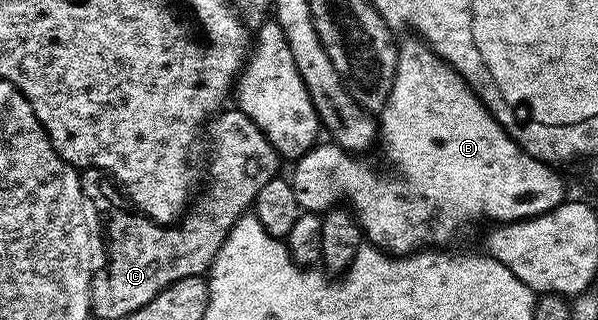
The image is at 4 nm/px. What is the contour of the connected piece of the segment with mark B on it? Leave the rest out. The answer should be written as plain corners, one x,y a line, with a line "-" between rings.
411,36
408,42
400,41
397,49
399,51
399,59
397,60
397,68
395,69
395,79
393,80
393,88
389,92
389,100
381,111
381,146
383,142
383,150
387,153
387,158
391,161
391,166
396,170
397,175
382,174
375,166
370,166
366,162
366,157
352,156
348,151
342,150
341,147
335,145
330,140
320,141
314,145
307,154
300,157
295,163
295,171
289,174
289,181
293,188
293,196
297,196
297,204
300,211
310,212
322,215
324,212
330,211
332,208
338,207
339,202
344,198
348,202
350,213
356,222
359,223
359,229
363,231
364,239
370,245
379,247
380,250
392,256
406,256
416,253
424,248
443,248
446,242
458,232
462,226
467,226
470,222
479,222
482,218
488,218
491,224
502,224
505,222
522,222
525,218
536,218
538,214
549,212
553,207
564,201
563,182
554,174
552,167
548,163
534,158
532,154
527,154
522,146
515,139
510,138
507,131
503,129
503,125
487,111
483,101
475,95
475,91
467,85
467,81
449,65
445,59
438,58
436,54
428,48
426,42
418,37

